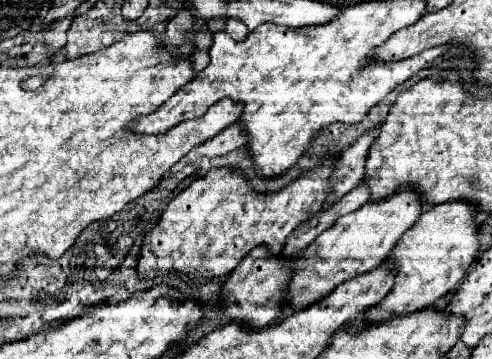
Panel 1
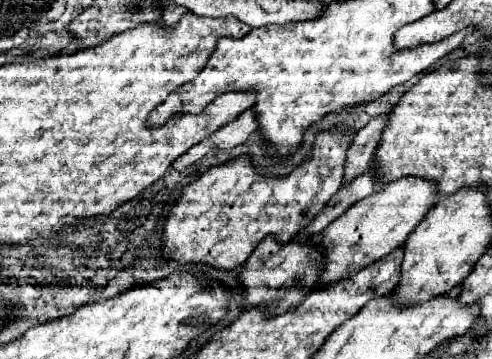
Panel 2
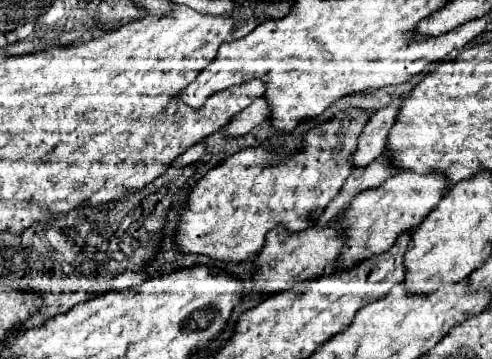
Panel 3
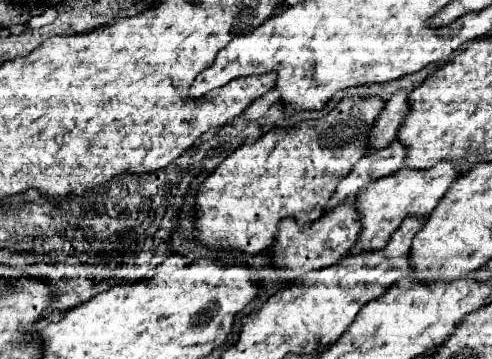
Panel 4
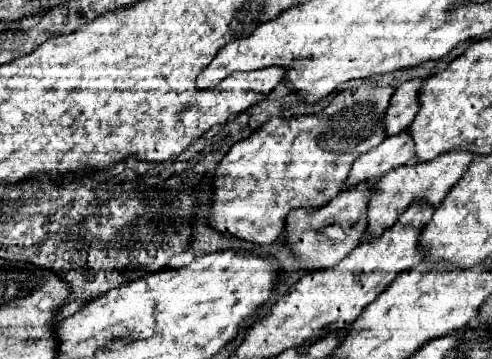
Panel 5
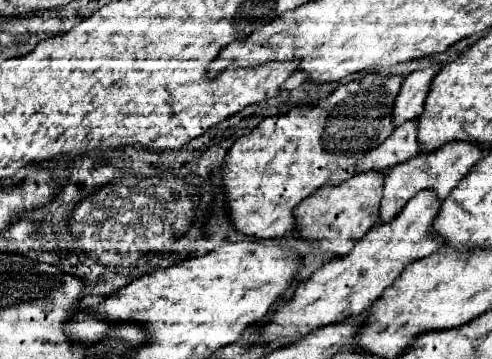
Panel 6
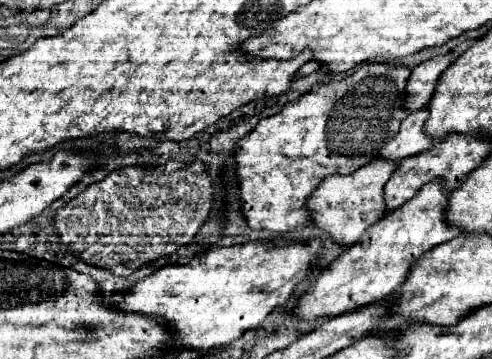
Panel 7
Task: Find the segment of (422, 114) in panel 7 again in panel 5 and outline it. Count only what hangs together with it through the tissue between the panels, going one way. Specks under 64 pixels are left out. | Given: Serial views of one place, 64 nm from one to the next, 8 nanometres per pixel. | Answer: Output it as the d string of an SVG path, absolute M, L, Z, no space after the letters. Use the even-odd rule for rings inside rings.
M400 132L392 138L386 138L380 146L372 148L368 154L362 154L354 164L352 170L342 186L342 190L350 190L362 182L370 184L378 180L382 174L408 164L414 158L414 146L410 142L408 132Z

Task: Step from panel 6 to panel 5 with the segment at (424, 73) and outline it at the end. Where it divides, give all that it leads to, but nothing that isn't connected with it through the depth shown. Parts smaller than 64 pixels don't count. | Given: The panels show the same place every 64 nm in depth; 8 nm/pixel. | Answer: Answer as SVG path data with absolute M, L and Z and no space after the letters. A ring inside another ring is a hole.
M414 78L404 82L400 88L394 90L390 98L390 106L384 114L384 132L386 138L396 136L408 128L408 124L414 120L414 114L418 112L418 90L422 80Z

